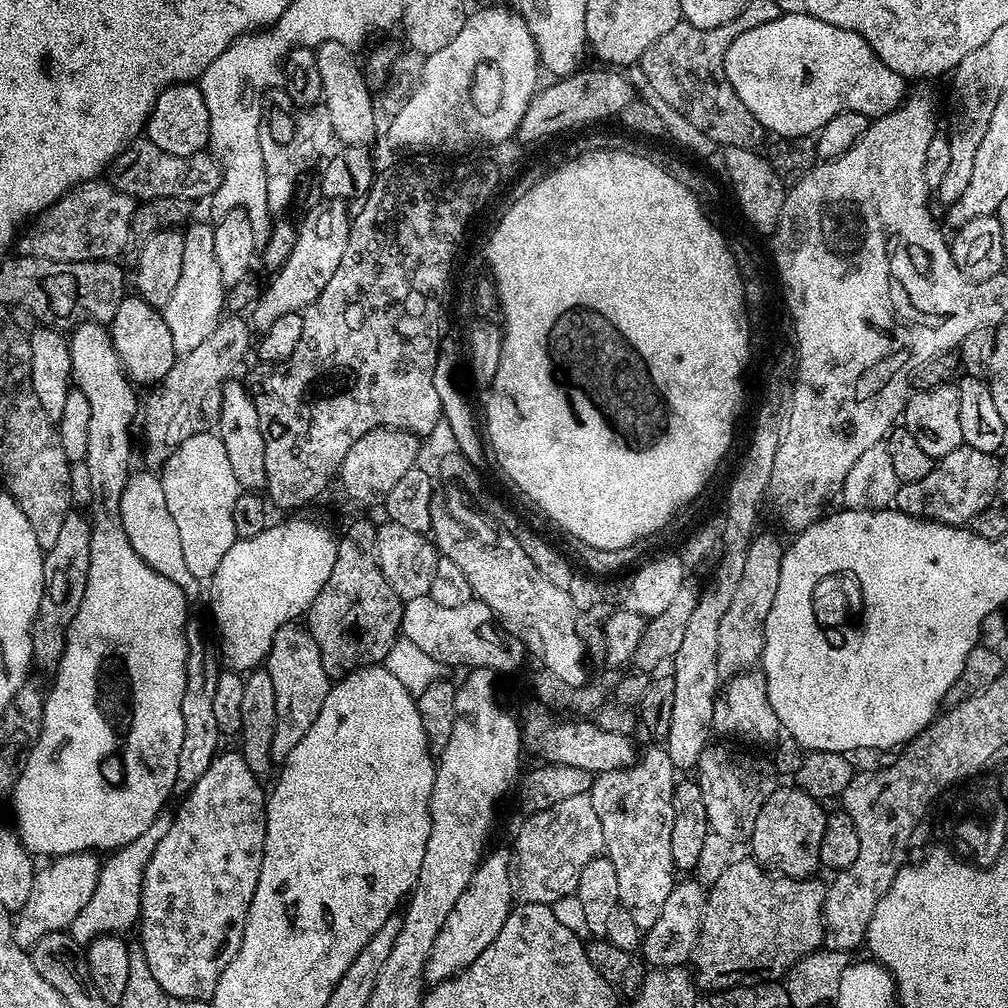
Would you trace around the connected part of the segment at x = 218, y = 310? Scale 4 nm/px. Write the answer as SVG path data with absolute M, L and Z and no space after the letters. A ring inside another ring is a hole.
M192 222L183 229L184 245L182 246L182 275L178 277L178 287L174 289L170 302L162 309L166 326L170 326L170 339L174 341L174 350L183 354L202 346L210 334L214 334L226 312L226 285L222 282L222 270L218 270L218 258L214 254L215 227L209 224Z

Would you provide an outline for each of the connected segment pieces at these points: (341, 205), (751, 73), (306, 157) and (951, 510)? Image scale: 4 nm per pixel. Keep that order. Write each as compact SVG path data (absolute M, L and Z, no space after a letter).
M321 199L304 216L304 222L298 226L298 235L290 258L279 269L276 278L261 291L260 299L255 301L250 312L250 324L257 333L263 334L284 314L303 313L326 290L326 282L334 278L334 270L338 270L338 262L342 262L342 254L346 254L346 246L350 238L352 222L349 205L342 200Z
M789 11L787 15L765 19L765 24L753 24L750 30L734 38L728 51L728 74L732 82L742 102L750 106L769 133L777 132L780 138L811 136L819 133L826 122L840 112L860 112L869 118L879 118L904 103L905 77L881 60L863 36L849 28L839 28L820 20L817 16L807 16L805 12Z
M269 107L260 122L262 162L266 162L266 202L273 214L286 211L295 202L304 175L325 159L328 139L331 141L334 136L330 114L323 107L291 107Z
M967 446L950 450L950 454L939 457L926 478L900 485L894 501L895 511L916 516L919 520L932 520L935 524L967 525L974 514L986 510L997 499L1002 467L1000 458L999 455Z

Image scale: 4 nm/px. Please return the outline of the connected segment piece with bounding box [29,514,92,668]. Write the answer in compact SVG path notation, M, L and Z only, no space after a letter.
M70 514L66 522L62 522L62 531L58 533L58 539L54 546L50 546L44 552L44 588L37 597L35 620L29 629L30 656L33 663L40 666L55 667L64 652L65 634L77 613L78 606L81 605L82 594L86 594L86 582L88 581L88 571L90 570L90 538L92 537L92 525L86 519Z

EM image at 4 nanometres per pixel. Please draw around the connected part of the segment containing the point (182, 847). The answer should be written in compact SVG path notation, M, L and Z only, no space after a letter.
M221 751L216 759L213 760L210 770L206 770L206 774L187 791L186 796L188 798L177 812L176 817L173 818L172 825L165 830L164 837L161 835L157 839L156 849L145 867L141 892L141 910L138 921L140 938L144 942L142 951L146 962L150 966L150 974L154 974L154 982L158 982L158 986L162 986L162 990L166 990L166 994L170 994L179 1000L187 1000L189 1002L195 1002L195 1000L211 1001L212 996L216 993L220 975L224 973L226 966L230 966L230 962L238 954L238 950L242 946L250 902L254 898L254 890L258 886L258 878L262 870L262 858L264 857L266 834L268 833L266 792L260 789L260 784L261 781L250 770L250 766L246 766L244 757L239 751Z

